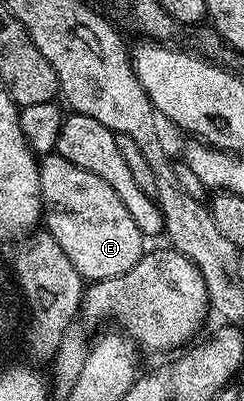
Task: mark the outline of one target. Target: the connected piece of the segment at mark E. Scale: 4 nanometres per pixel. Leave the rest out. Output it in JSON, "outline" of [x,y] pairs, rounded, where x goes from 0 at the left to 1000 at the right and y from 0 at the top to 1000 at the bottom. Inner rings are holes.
{"outline":[[[184,384],[156,411],[176,561],[238,599],[238,618],[287,638],[287,658],[320,668],[328,691],[381,706],[533,678],[598,631],[598,596],[516,529],[516,509],[484,499],[484,479],[418,439],[287,409],[250,384]]]}

